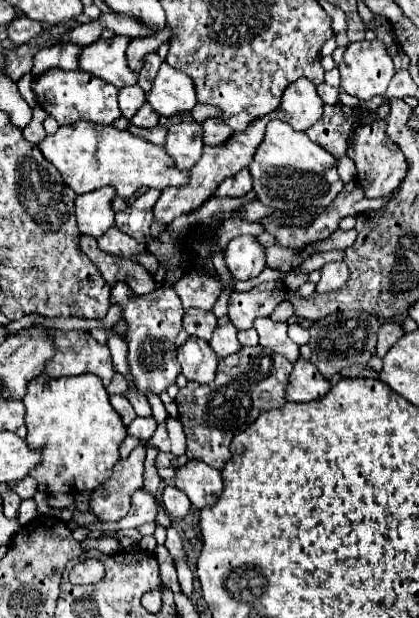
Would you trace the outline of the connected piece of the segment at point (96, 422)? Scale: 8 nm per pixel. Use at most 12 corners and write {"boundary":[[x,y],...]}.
{"boundary":[[99,377],[27,385],[39,491],[93,491],[127,431]]}

